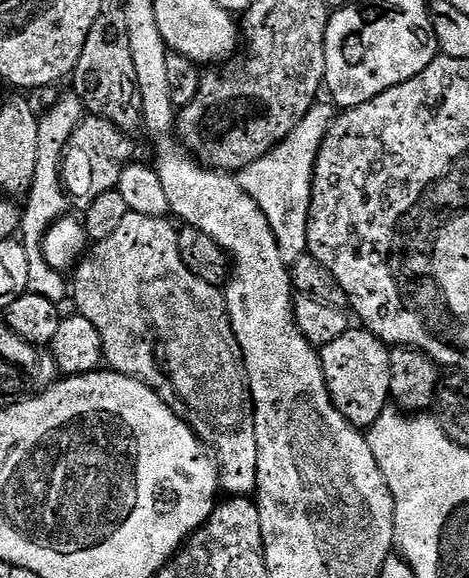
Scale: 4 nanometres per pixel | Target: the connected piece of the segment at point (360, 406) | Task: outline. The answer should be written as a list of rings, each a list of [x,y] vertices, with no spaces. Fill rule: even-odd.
[[[353,326],[341,337],[335,338],[326,348],[320,349],[321,365],[329,387],[331,402],[355,428],[369,429],[390,407],[391,362],[390,349],[377,336],[372,336],[364,327]]]

